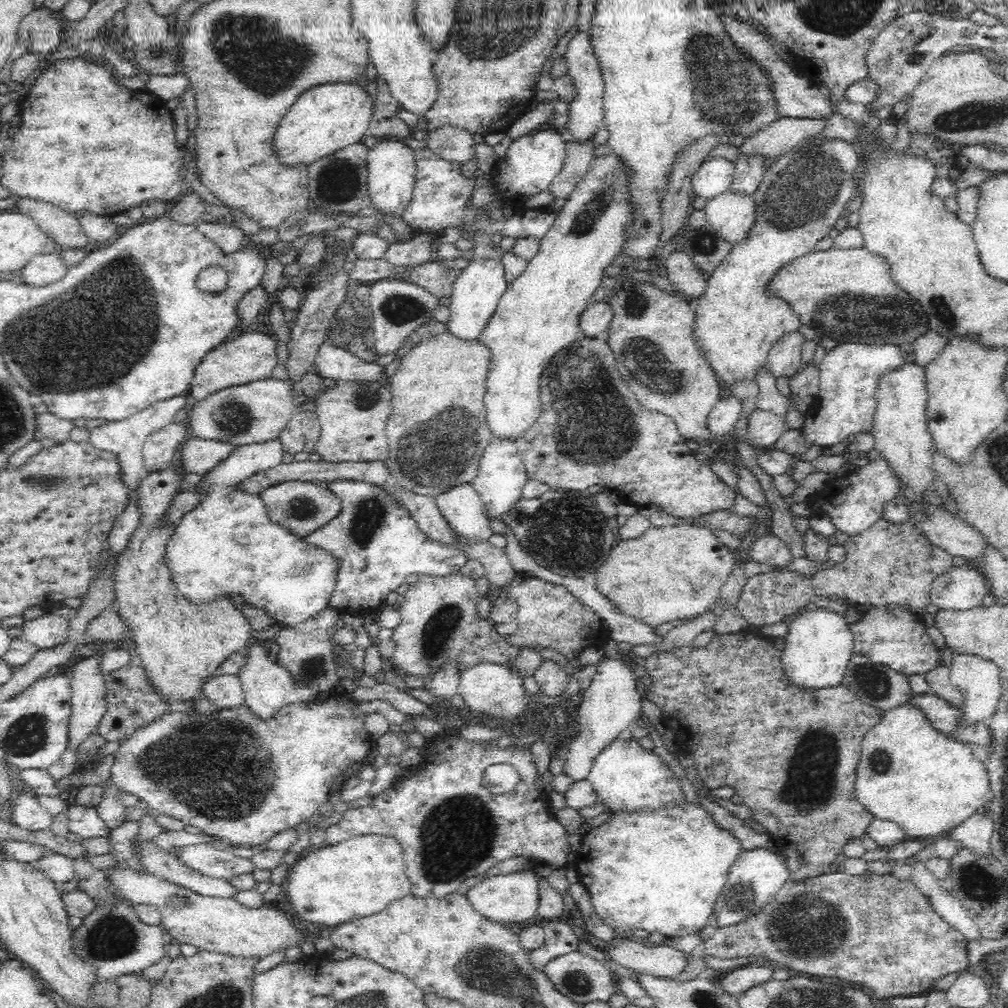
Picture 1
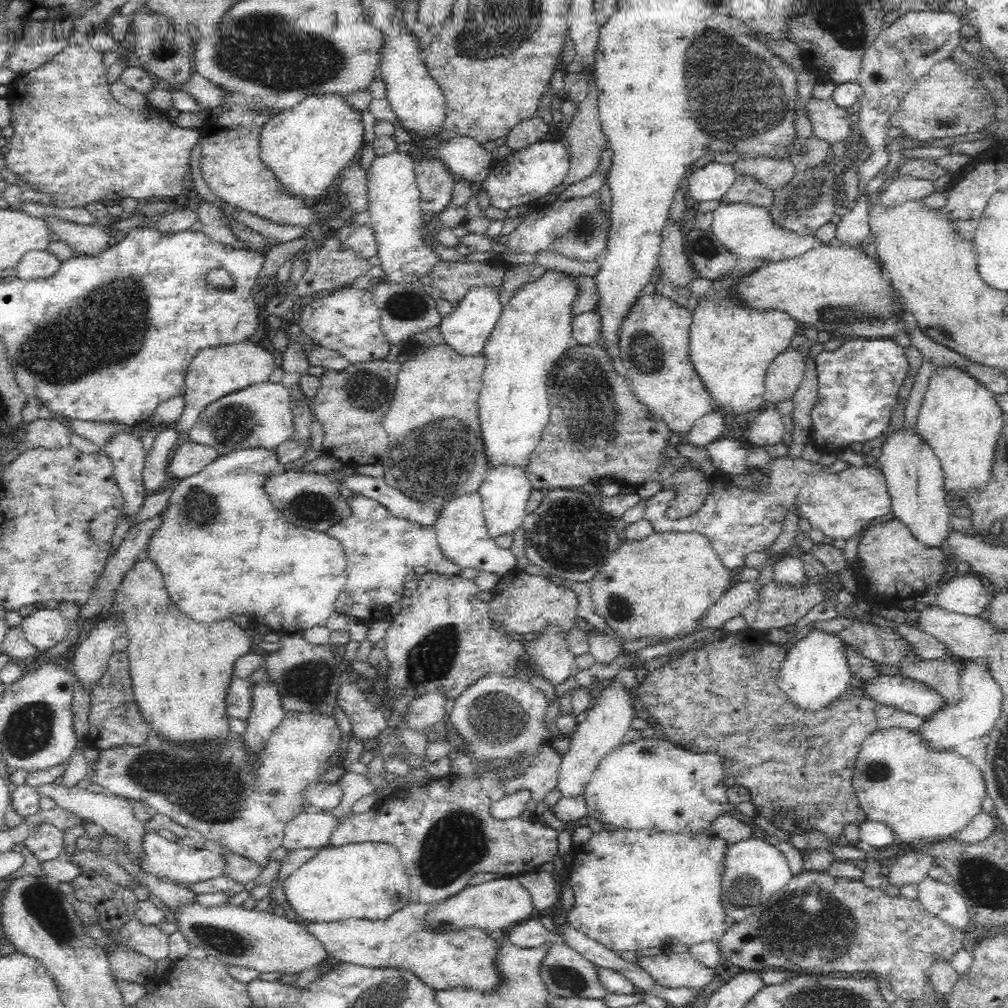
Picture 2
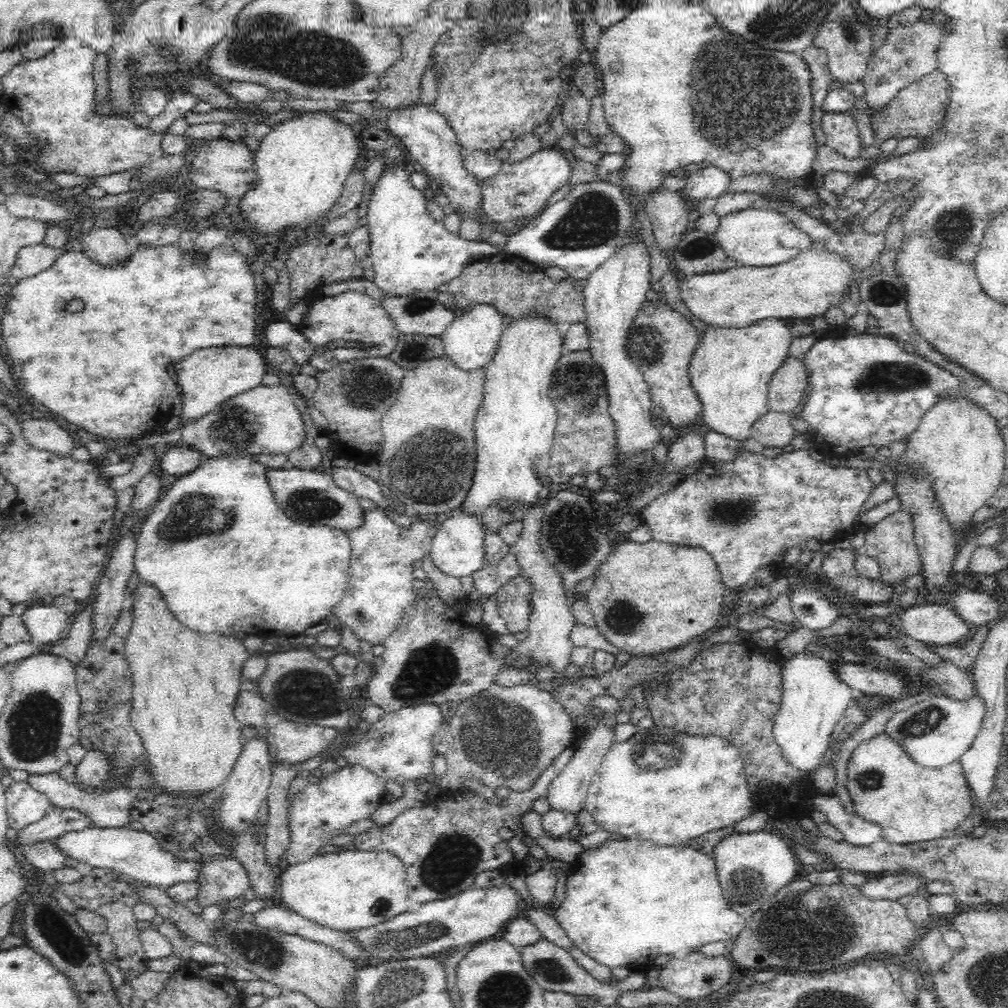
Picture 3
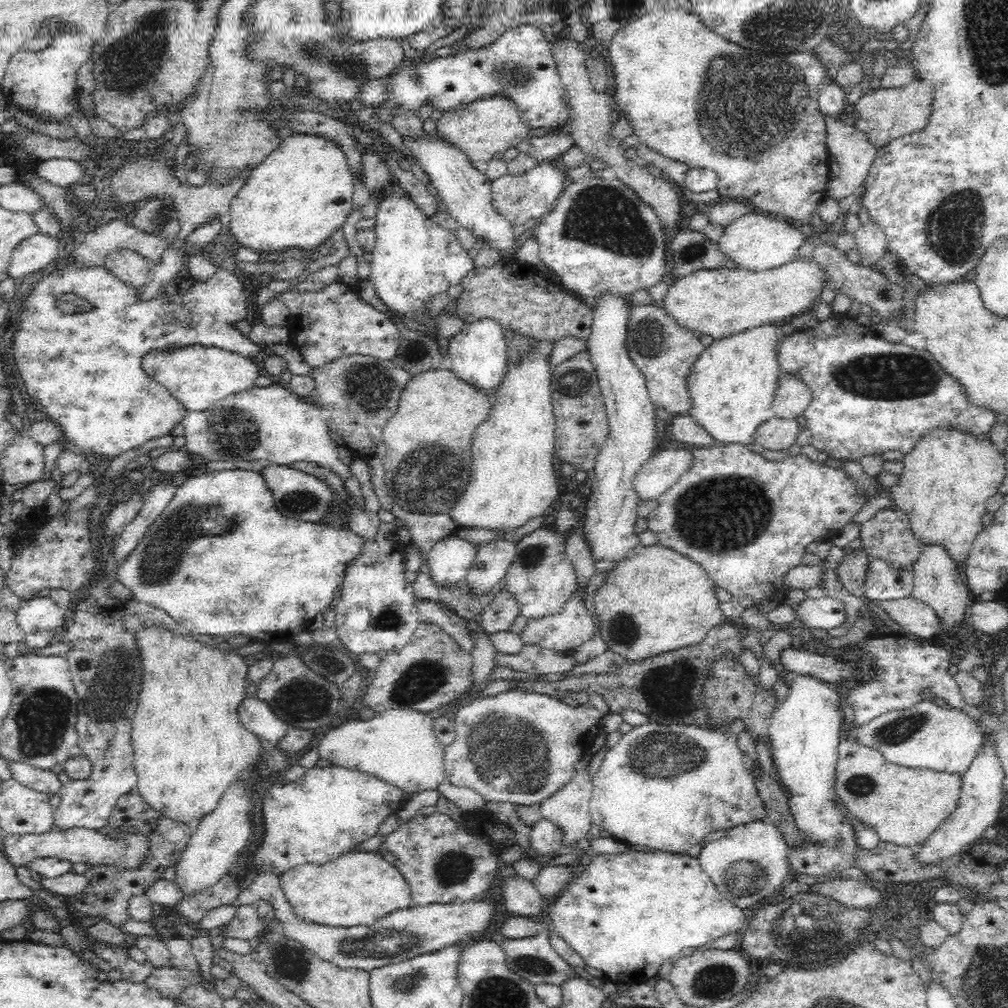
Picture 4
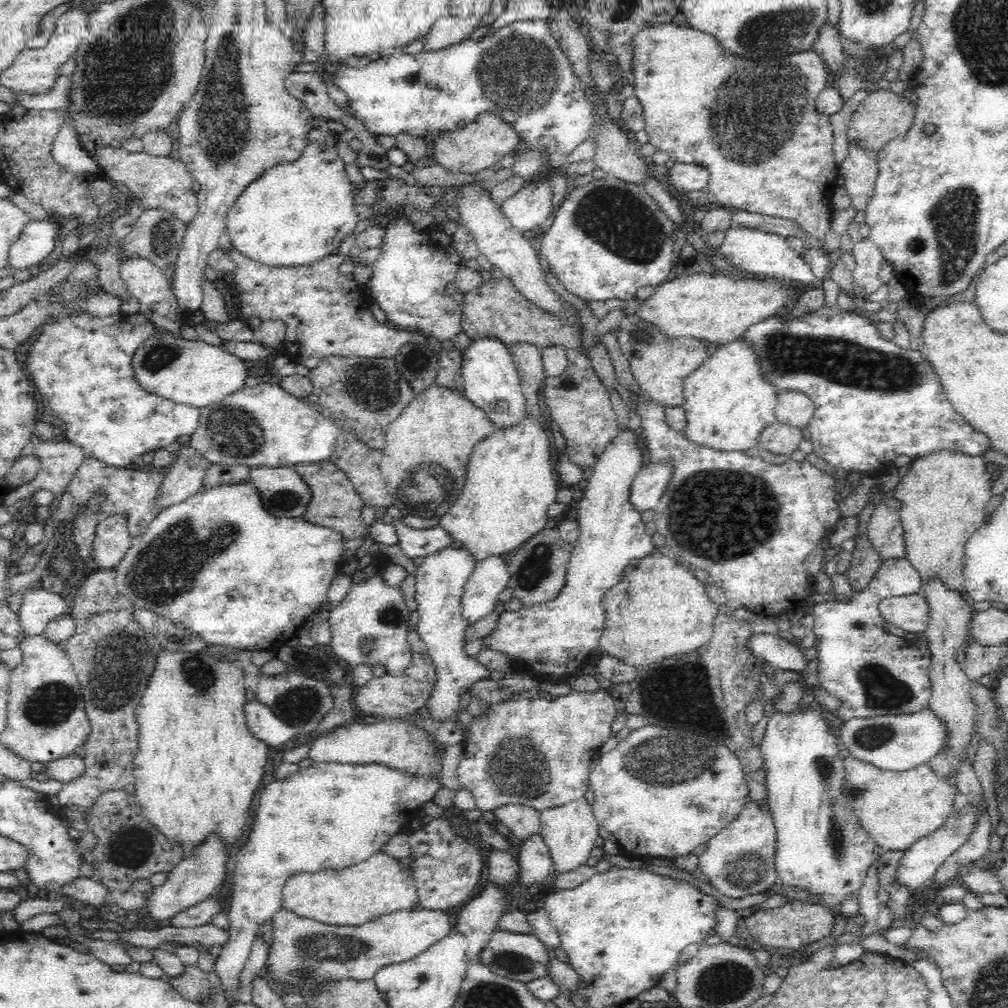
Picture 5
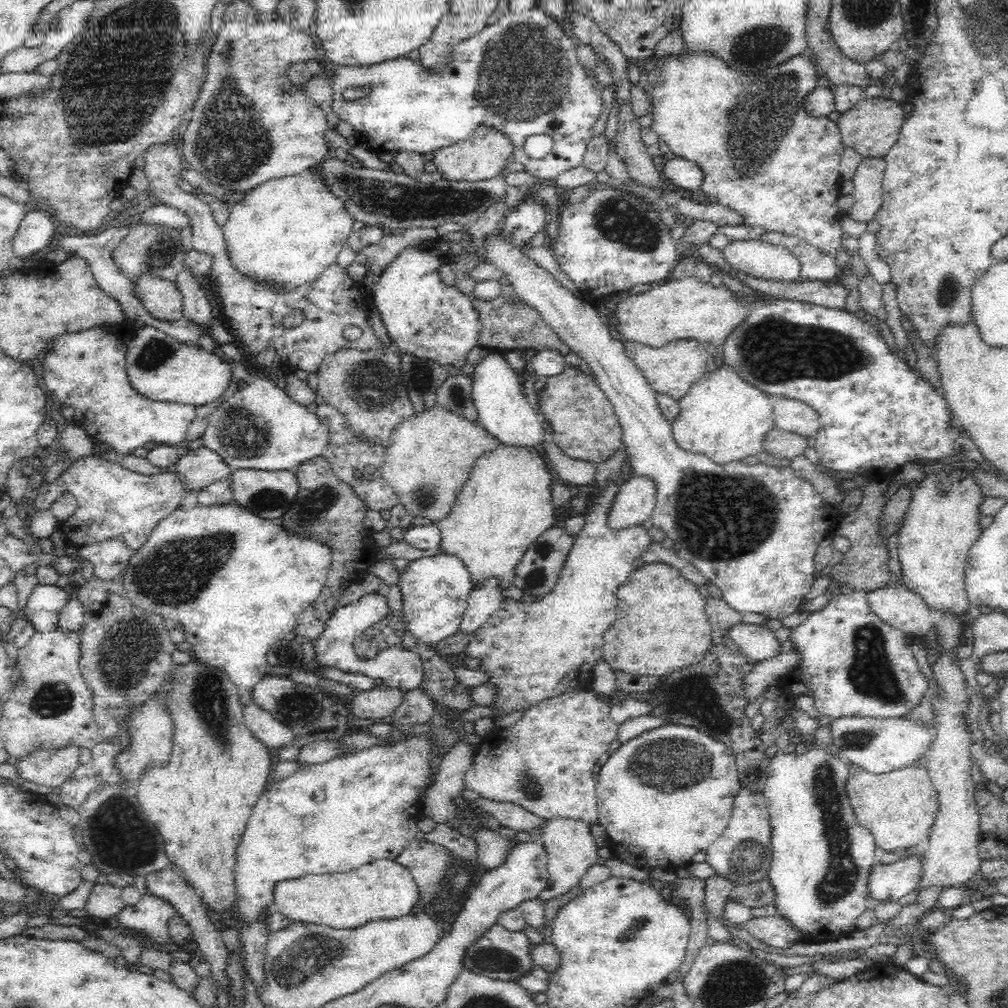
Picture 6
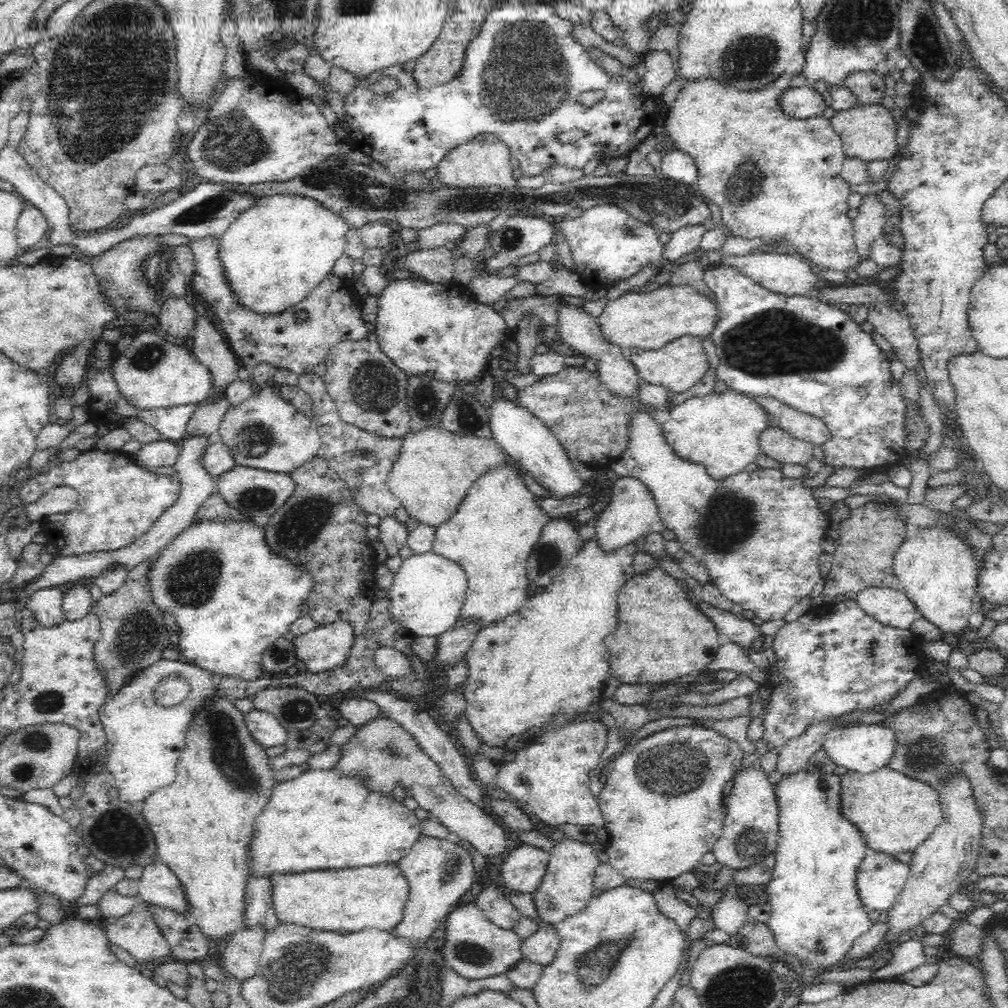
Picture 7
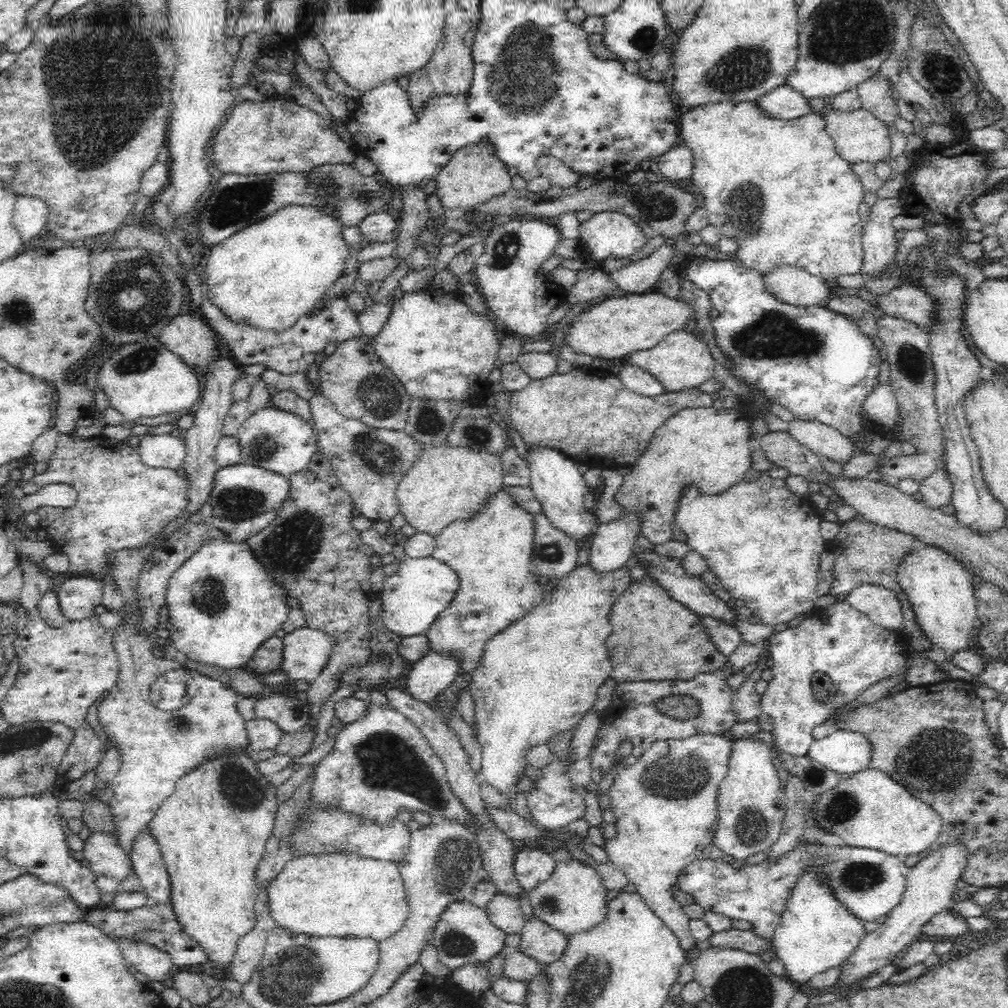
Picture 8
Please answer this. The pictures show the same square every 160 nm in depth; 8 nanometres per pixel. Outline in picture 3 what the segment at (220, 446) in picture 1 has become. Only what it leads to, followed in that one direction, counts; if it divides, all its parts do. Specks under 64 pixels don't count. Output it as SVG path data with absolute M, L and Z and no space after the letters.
M171 446L160 459L160 468L167 474L181 477L194 472L205 459L204 454L190 446Z

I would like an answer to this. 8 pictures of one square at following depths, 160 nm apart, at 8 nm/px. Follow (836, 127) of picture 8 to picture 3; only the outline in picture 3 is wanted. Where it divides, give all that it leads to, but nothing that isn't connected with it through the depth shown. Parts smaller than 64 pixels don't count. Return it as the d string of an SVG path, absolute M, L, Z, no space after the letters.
M940 70L928 74L906 86L893 100L886 110L872 114L870 122L878 139L876 145L888 138L902 140L908 137L916 137L924 140L939 131L946 129L948 107L950 105L950 84L946 74Z

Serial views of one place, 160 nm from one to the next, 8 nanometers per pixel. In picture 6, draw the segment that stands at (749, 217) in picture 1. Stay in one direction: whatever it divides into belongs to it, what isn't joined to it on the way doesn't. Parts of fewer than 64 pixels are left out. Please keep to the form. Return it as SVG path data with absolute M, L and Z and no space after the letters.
M759 237L752 240L730 240L722 251L726 261L734 269L738 269L748 275L758 278L782 280L784 282L794 282L802 279L801 264L786 245L772 243L766 241L765 238Z

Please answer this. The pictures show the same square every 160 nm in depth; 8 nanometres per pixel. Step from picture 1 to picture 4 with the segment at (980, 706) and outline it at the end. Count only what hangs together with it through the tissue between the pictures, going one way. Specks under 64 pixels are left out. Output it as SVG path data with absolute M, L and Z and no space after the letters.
M920 699L916 704L904 710L885 712L882 716L870 720L868 724L856 727L853 735L856 735L856 742L881 750L882 755L894 764L911 769L928 769L934 772L958 774L962 774L968 768L985 738L985 733L981 730L977 717L972 718L972 715L964 709L942 708L935 701L928 699Z

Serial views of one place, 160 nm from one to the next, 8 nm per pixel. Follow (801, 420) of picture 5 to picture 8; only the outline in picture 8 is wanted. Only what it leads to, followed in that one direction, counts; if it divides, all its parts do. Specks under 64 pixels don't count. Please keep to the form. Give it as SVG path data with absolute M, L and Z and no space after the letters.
M794 419L786 424L786 430L800 444L813 450L821 458L832 459L842 464L853 456L850 441L820 421Z

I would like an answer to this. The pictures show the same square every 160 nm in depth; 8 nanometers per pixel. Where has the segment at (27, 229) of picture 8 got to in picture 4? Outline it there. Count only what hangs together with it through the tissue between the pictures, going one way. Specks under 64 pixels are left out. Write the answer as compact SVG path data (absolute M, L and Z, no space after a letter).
M39 232L22 240L11 254L7 274L17 279L46 268L58 260L57 254L61 245L61 239Z

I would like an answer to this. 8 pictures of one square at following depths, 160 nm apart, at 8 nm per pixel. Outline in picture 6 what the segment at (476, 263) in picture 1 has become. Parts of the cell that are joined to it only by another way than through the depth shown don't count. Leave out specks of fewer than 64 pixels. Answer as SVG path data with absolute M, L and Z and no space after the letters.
M488 350L488 354L474 365L471 395L477 410L478 422L501 443L539 447L539 442L548 435L523 390L523 383L506 361L503 351Z

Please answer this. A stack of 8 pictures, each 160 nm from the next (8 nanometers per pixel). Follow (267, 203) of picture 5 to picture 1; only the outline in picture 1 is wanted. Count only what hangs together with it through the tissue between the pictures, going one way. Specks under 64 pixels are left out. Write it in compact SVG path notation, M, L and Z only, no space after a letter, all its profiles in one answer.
M326 82L305 90L282 118L274 136L282 162L309 165L368 135L374 110L371 94L354 82Z

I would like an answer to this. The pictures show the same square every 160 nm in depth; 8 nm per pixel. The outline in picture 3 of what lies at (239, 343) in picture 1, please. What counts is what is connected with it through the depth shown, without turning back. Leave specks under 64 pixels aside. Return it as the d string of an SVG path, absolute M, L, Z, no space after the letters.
M211 346L195 350L182 362L174 366L174 377L183 400L182 412L178 418L178 428L167 432L166 436L157 441L163 448L168 448L182 438L184 426L206 416L215 406L226 399L232 398L245 390L262 385L262 376L270 370L264 356L253 347Z

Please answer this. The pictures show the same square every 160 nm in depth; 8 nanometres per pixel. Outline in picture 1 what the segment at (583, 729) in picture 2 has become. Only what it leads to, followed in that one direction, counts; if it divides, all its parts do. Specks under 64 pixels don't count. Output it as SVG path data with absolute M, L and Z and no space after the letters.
M602 657L595 666L596 675L592 678L592 684L582 691L582 703L577 708L579 720L576 722L579 730L576 736L570 742L567 753L565 754L564 770L563 772L569 776L570 782L574 782L589 775L589 768L597 754L601 752L602 747L609 745L618 735L628 728L628 725L637 720L641 714L641 693L637 688L637 677L633 672L633 665L624 662L622 659L612 659L609 657Z

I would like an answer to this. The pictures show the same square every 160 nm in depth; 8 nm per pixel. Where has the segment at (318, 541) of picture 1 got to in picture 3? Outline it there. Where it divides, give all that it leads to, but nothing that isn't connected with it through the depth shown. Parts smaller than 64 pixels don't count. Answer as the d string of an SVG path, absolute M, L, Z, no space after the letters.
M381 507L363 510L362 518L360 526L345 530L351 545L349 578L342 601L334 606L332 618L348 625L358 640L372 643L379 651L384 639L416 602L412 585L414 562L430 556L438 528L428 522L428 518L422 521L422 517L408 528L402 528L392 522Z

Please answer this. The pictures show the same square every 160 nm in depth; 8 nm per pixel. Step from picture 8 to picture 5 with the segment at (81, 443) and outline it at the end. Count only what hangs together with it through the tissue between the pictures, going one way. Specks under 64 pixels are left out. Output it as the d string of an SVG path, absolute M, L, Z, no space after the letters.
M85 457L66 489L74 495L74 500L79 505L79 513L85 512L87 500L98 489L102 489L106 493L106 500L100 508L100 515L106 516L117 512L128 513L128 530L132 540L135 541L146 532L146 527L154 520L154 517L162 512L153 506L153 498L163 478L164 475L156 471L137 471L128 469L126 466L112 467L94 458Z

